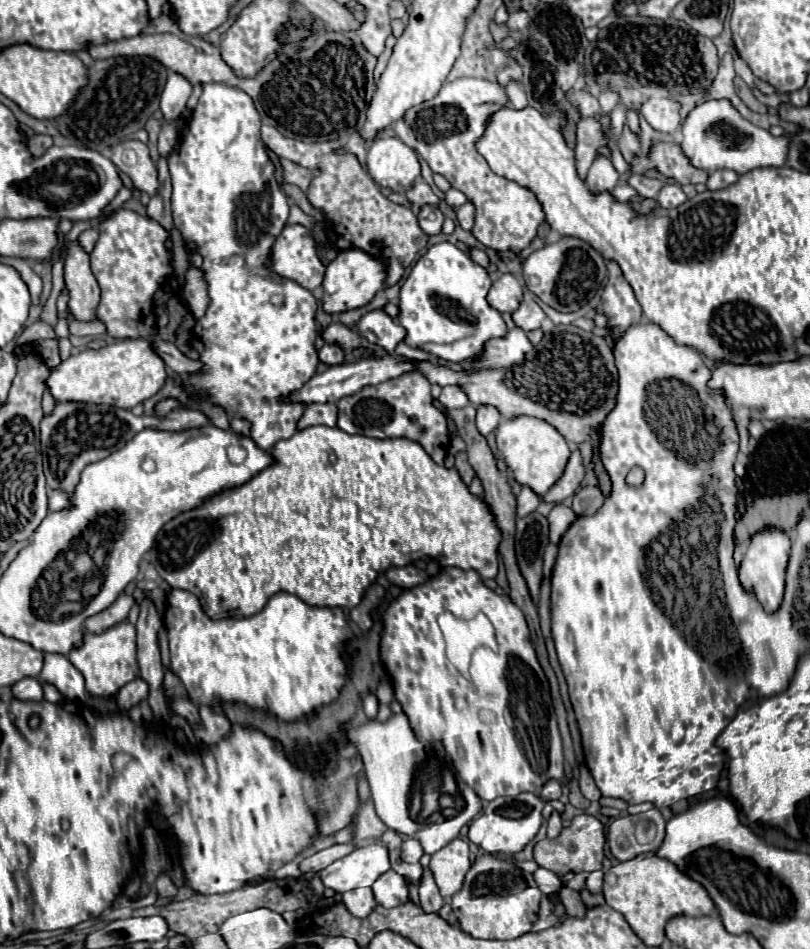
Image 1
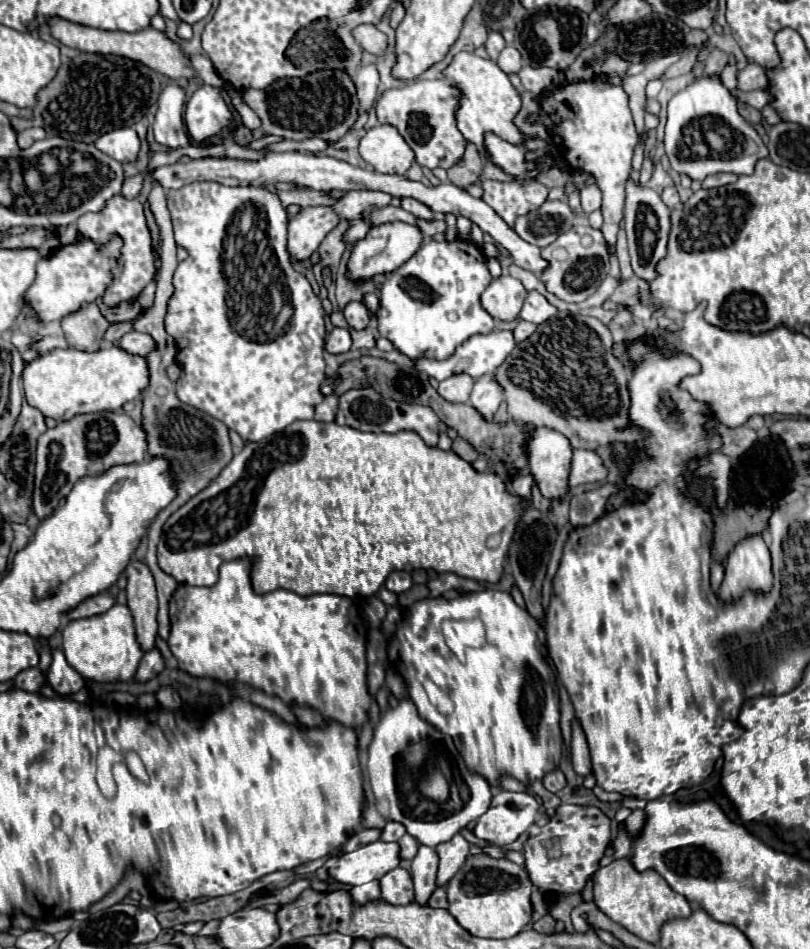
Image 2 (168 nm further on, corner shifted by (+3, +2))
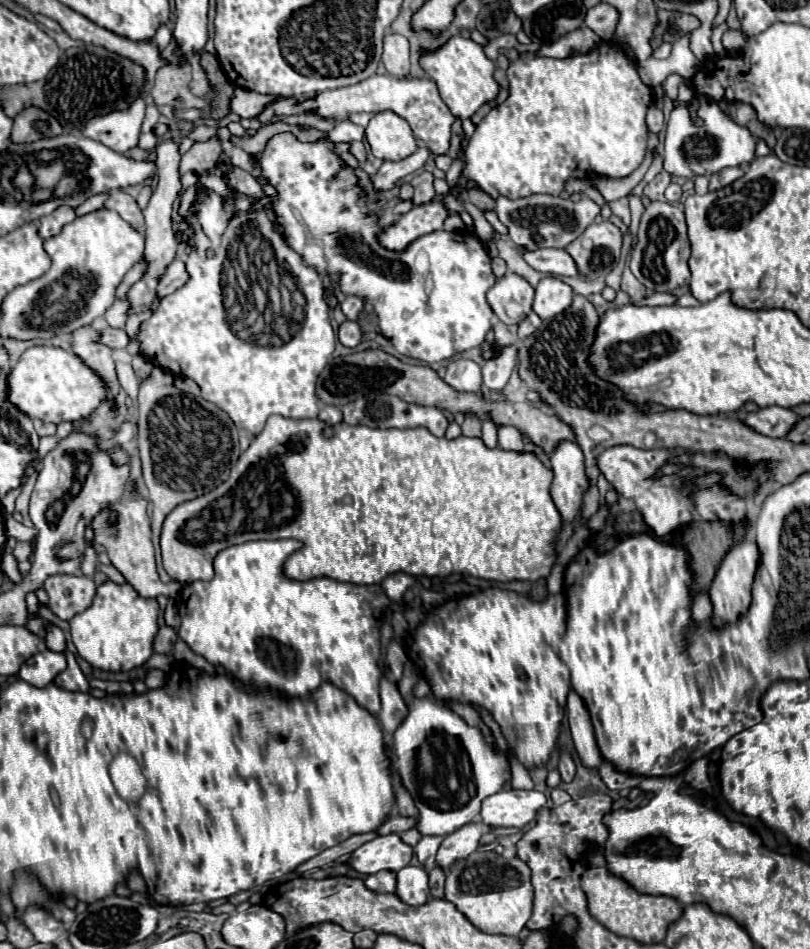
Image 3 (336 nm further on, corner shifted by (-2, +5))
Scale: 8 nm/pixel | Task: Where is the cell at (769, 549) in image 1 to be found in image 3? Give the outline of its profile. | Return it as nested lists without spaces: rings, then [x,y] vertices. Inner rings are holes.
[[[751,541],[737,543],[733,549],[729,549],[725,559],[721,561],[721,565],[715,573],[715,579],[709,587],[709,597],[711,597],[711,603],[713,603],[711,621],[713,621],[715,627],[735,623],[745,613],[745,591],[751,591],[753,575],[757,571],[757,561],[759,561],[759,551],[757,551],[757,545],[751,543]]]

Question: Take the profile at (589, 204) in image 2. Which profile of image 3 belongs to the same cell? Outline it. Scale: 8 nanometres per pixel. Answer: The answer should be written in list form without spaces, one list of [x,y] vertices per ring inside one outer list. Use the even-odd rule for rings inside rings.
[[[529,195],[525,199],[499,197],[497,207],[495,207],[499,221],[509,231],[509,239],[517,247],[523,247],[525,251],[535,251],[535,249],[543,249],[543,247],[565,249],[565,245],[573,243],[593,223],[593,219],[599,215],[599,211],[601,211],[601,207],[587,197],[573,203],[573,201],[565,201],[563,197],[553,197],[553,195]]]

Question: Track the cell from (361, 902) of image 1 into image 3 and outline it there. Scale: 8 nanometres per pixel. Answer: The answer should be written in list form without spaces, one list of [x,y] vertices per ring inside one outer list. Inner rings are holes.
[[[375,873],[373,877],[367,877],[365,879],[365,885],[371,889],[371,891],[377,891],[377,893],[393,893],[395,887],[397,887],[397,881],[395,881],[395,873]]]

